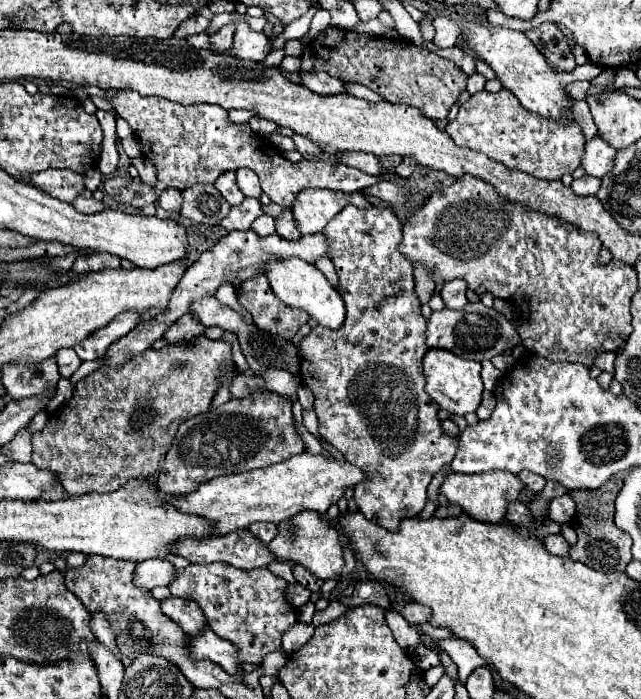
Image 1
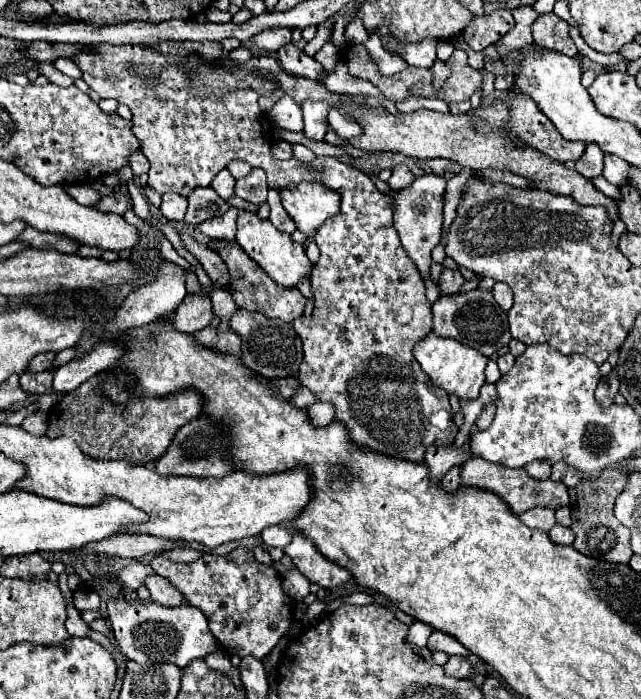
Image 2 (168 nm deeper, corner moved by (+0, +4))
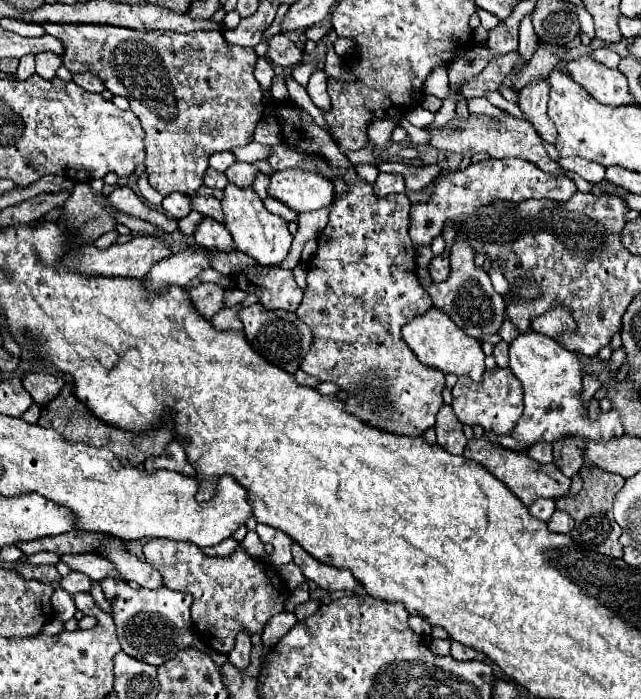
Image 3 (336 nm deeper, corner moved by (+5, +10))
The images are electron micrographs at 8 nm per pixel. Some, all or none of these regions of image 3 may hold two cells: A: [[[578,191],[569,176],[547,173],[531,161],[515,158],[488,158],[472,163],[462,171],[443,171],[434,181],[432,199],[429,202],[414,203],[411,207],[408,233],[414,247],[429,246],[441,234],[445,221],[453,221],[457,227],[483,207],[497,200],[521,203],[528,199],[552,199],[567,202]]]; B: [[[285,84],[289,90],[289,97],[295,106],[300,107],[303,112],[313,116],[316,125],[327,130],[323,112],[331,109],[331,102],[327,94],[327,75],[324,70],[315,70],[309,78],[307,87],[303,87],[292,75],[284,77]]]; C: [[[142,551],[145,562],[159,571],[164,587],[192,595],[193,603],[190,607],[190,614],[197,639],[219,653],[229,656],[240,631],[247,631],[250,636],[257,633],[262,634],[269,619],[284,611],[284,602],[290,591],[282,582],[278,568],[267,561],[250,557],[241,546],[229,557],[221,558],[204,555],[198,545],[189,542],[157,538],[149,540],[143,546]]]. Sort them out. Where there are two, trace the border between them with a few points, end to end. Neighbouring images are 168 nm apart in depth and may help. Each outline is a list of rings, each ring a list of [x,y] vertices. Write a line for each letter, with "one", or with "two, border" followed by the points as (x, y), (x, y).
A: one
B: two, border (306, 88), (308, 96), (323, 111)
C: one

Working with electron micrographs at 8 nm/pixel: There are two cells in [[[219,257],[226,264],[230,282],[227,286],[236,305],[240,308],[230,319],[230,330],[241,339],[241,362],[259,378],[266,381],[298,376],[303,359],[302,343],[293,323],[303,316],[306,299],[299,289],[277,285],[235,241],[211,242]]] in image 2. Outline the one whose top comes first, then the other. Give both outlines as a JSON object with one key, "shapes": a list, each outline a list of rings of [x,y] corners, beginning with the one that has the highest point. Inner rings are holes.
{"shapes":[[[[213,241],[210,247],[216,249],[228,268],[230,282],[227,289],[239,308],[260,312],[265,317],[284,320],[285,323],[290,324],[303,316],[306,299],[299,289],[287,289],[277,285],[235,241],[228,243]]],[[[238,309],[230,319],[230,330],[241,339],[241,362],[259,378],[266,381],[298,376],[303,359],[302,343],[296,330],[284,320],[265,317],[260,312]]]]}

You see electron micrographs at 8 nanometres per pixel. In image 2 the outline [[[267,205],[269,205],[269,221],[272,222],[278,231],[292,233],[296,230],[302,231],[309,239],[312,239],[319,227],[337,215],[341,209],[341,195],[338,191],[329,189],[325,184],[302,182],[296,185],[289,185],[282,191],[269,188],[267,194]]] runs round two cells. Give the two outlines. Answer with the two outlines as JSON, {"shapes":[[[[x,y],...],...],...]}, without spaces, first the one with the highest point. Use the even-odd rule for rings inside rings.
{"shapes":[[[[302,182],[279,191],[282,206],[297,230],[312,239],[319,227],[337,215],[341,209],[341,195],[325,184]]],[[[269,188],[268,190],[267,205],[269,205],[269,221],[272,222],[272,225],[278,228],[278,231],[292,236],[292,233],[297,230],[296,223],[292,221],[288,212],[284,210],[280,193],[275,188]]]]}

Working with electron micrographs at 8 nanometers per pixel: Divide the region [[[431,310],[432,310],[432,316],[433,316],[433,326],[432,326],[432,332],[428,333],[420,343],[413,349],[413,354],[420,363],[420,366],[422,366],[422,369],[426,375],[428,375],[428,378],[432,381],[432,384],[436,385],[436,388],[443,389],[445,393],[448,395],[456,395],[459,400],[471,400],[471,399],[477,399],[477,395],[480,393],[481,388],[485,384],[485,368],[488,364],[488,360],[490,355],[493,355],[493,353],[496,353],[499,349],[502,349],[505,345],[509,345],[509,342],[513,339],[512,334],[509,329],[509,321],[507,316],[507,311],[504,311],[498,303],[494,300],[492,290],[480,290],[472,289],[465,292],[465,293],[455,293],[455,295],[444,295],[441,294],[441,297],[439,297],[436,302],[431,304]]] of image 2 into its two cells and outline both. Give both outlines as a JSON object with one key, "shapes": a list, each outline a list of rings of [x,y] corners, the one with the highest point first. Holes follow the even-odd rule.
{"shapes":[[[[472,289],[465,293],[455,293],[455,295],[441,294],[436,302],[431,304],[433,326],[432,332],[438,337],[450,338],[467,347],[472,347],[475,351],[480,351],[481,355],[490,357],[513,339],[509,329],[507,311],[504,311],[494,300],[492,290]]],[[[431,332],[413,349],[413,354],[436,388],[443,389],[448,395],[456,395],[459,400],[477,399],[485,384],[485,368],[489,360],[481,355],[480,351],[454,339],[438,337]]]]}

